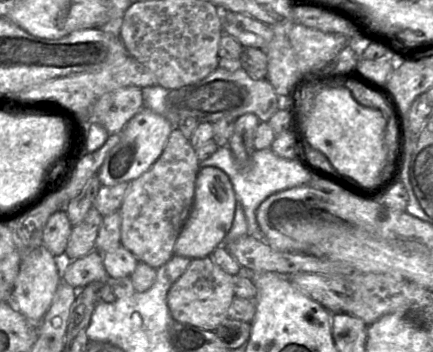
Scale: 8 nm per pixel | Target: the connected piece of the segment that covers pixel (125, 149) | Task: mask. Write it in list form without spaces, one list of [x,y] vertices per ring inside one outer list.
[[[143,107],[125,125],[120,141],[110,150],[97,172],[103,186],[114,186],[138,178],[161,155],[174,125],[164,115]]]

